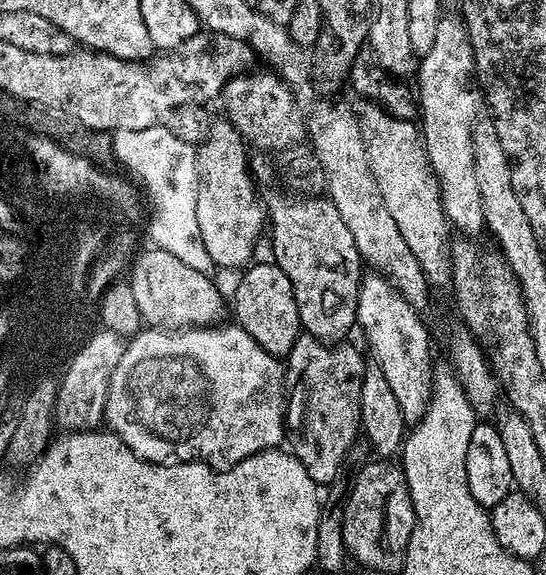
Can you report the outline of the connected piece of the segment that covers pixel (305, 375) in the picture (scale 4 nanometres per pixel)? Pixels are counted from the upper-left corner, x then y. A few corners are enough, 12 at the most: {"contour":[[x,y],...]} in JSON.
{"contour":[[303,332],[285,355],[311,384],[309,476],[334,483],[361,434],[365,356]]}

